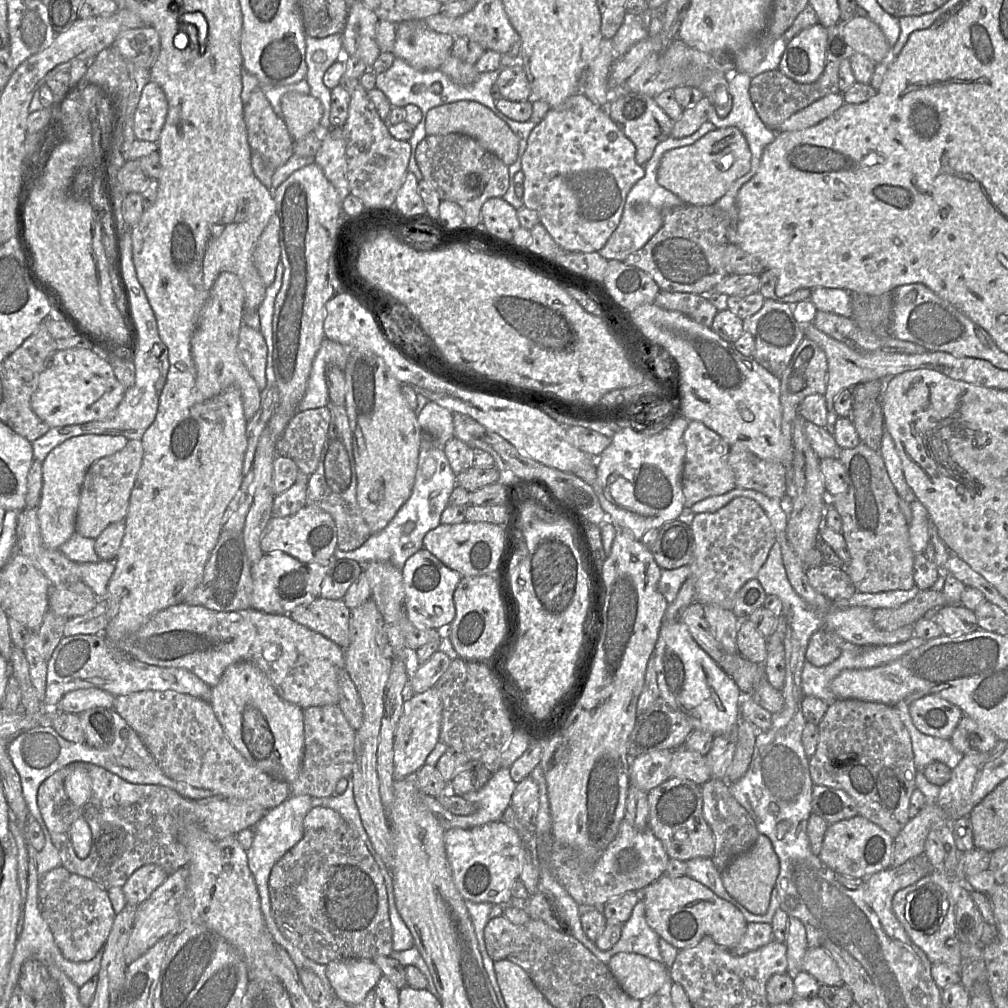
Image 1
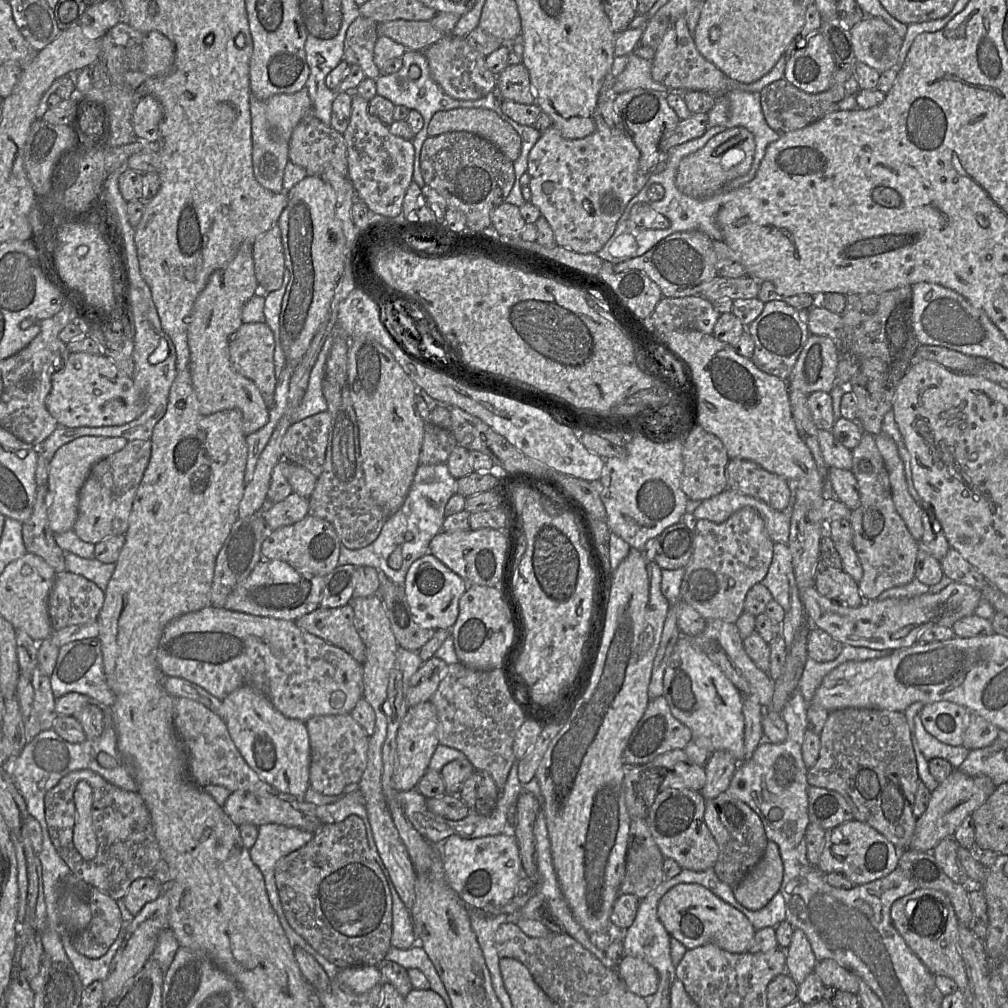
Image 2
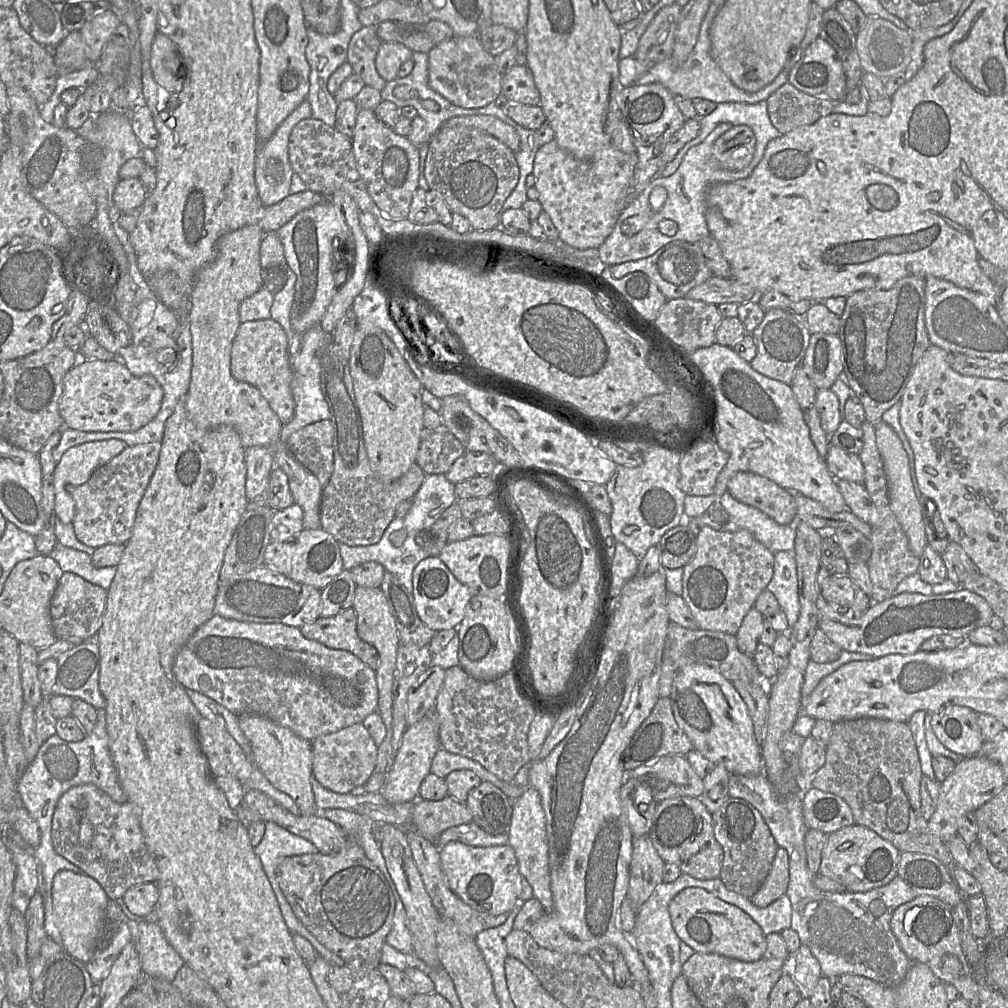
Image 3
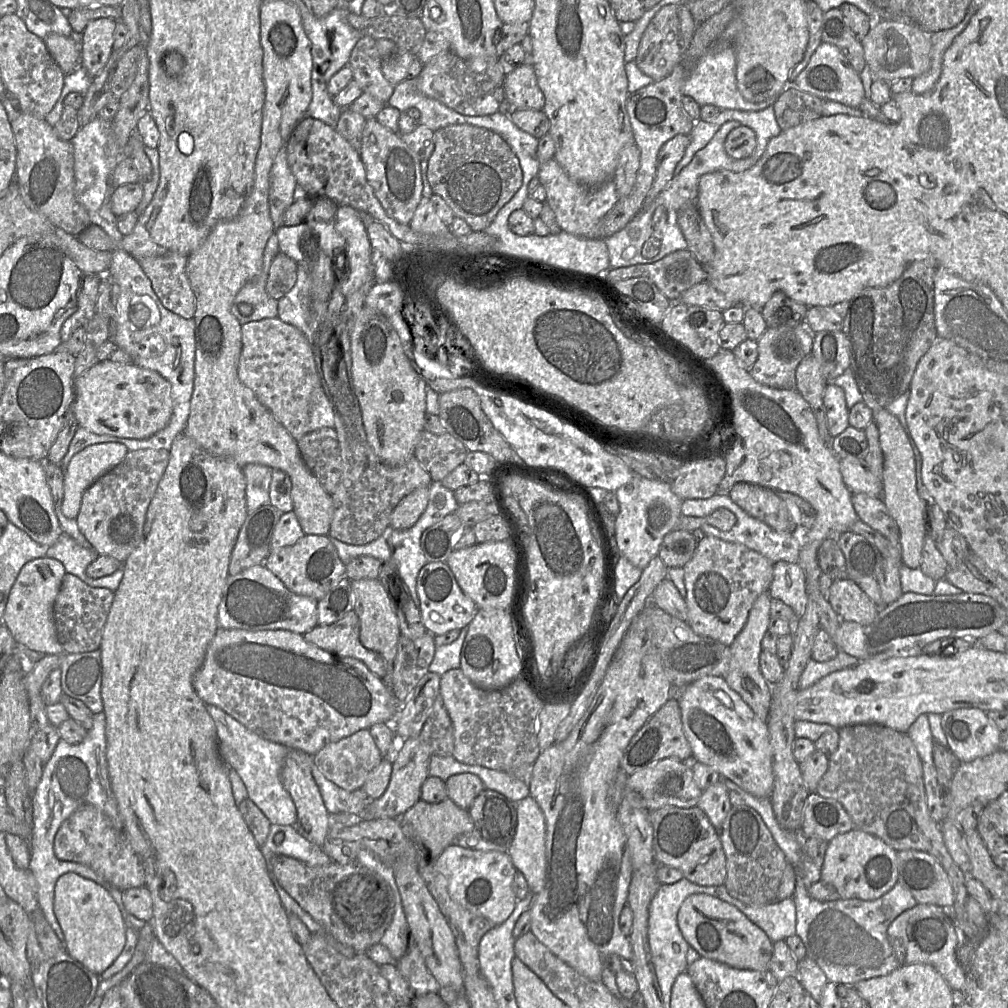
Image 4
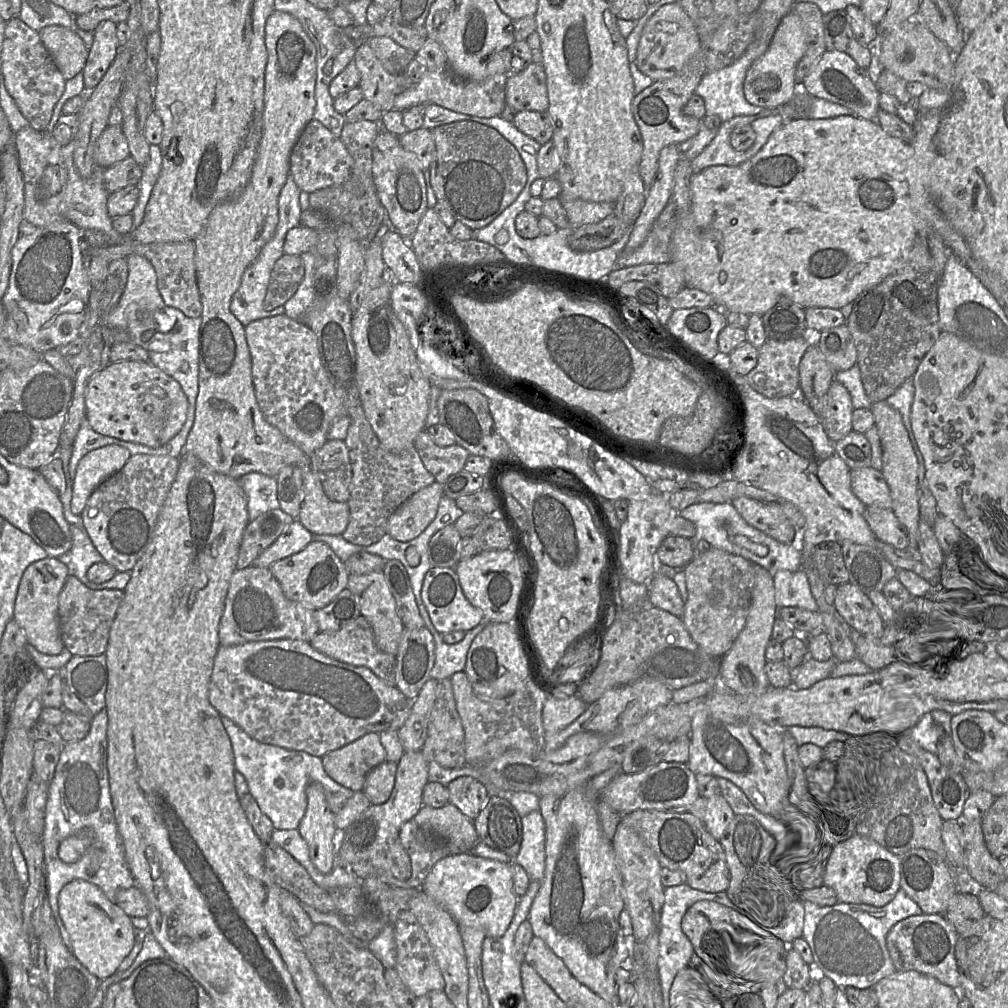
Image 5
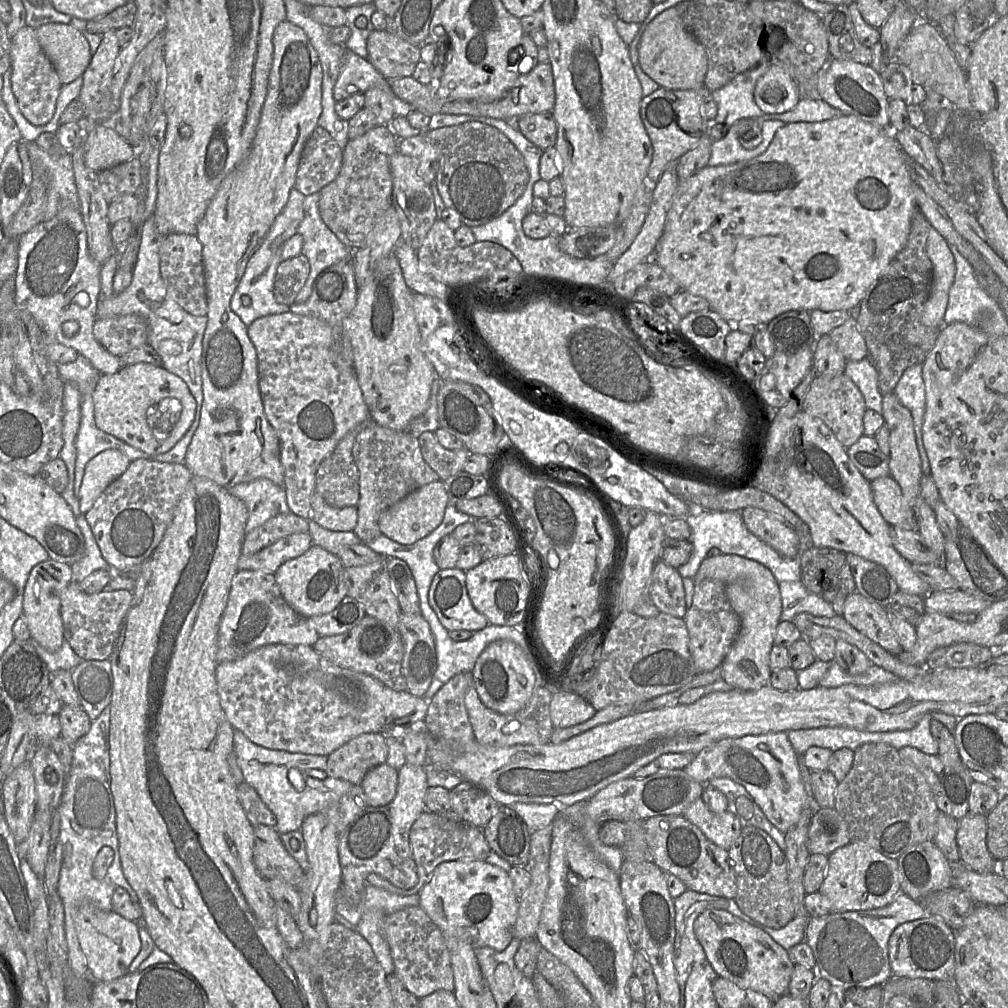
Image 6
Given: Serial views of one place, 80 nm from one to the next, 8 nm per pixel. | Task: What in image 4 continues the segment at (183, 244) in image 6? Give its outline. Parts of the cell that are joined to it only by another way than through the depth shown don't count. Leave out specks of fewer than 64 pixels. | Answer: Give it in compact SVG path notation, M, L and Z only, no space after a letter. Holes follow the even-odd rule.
M168 252L159 256L136 257L143 272L149 278L153 291L161 301L162 305L183 318L194 317L196 300L186 273L188 256L175 252Z

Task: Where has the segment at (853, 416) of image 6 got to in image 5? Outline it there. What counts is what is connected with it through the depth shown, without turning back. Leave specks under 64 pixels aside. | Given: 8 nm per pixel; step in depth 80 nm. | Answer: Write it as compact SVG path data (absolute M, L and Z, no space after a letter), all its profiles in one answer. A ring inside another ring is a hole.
M833 381L827 393L817 400L812 410L833 442L839 441L853 430L852 397L849 390L837 381Z

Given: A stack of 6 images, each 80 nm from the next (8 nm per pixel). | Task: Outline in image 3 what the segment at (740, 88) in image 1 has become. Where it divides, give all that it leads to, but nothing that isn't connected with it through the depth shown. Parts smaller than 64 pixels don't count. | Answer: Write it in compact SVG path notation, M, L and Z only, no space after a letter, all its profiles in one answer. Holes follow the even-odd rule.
M766 101L755 104L741 102L719 103L710 114L700 117L698 135L679 150L675 158L662 169L659 175L670 176L673 174L679 168L688 150L703 142L720 123L747 125L752 129L756 139L752 159L754 159L753 163L757 163L757 165L764 155L768 142L781 135L769 118Z

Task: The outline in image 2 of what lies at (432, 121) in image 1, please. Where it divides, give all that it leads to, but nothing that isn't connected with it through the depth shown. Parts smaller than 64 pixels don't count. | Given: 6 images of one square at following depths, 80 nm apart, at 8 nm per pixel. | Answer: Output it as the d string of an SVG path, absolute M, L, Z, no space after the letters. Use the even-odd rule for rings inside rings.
M486 108L442 110L433 115L428 125L429 137L456 131L467 131L486 139L512 162L520 155L520 136L492 110Z

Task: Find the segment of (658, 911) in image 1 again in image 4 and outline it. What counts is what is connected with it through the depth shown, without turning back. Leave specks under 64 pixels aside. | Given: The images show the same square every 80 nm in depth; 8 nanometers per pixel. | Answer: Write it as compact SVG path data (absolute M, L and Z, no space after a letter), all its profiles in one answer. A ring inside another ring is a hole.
M706 893L692 894L682 903L677 922L685 940L702 957L737 969L769 970L773 941L735 906Z

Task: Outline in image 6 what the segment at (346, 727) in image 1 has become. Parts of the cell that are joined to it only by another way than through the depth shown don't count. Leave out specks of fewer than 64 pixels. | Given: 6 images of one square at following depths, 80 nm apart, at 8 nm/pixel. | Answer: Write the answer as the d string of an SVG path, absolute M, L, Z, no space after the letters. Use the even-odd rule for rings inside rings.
M363 733L351 739L327 756L327 769L321 775L360 785L372 768L387 761L386 734Z

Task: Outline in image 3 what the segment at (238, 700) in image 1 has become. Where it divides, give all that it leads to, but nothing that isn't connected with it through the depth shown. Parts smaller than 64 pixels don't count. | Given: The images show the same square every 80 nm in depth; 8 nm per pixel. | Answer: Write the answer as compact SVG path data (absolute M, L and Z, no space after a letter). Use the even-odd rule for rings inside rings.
M256 714L238 716L239 727L250 742L251 761L269 782L289 795L300 810L300 815L315 815L317 806L311 784L312 743L299 737L292 730Z

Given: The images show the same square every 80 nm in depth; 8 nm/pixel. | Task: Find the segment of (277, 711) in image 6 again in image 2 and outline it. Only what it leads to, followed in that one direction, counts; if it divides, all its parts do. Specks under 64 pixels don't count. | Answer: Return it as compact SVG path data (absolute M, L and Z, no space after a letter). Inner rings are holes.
M208 606L199 611L184 614L171 621L163 630L157 650L156 662L163 676L179 677L188 680L222 700L238 688L249 686L263 694L273 706L284 716L306 723L314 716L350 714L357 702L363 698L363 666L343 649L329 644L325 640L300 629L294 621L272 617L256 616L242 612L230 611L224 608Z

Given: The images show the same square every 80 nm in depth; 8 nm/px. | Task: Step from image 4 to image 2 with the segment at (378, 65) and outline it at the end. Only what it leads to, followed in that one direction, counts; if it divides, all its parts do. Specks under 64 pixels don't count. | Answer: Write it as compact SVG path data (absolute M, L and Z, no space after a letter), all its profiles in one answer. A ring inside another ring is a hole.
M362 15L355 19L346 33L343 58L348 64L359 66L365 77L374 81L381 75L374 62L377 26L377 22Z

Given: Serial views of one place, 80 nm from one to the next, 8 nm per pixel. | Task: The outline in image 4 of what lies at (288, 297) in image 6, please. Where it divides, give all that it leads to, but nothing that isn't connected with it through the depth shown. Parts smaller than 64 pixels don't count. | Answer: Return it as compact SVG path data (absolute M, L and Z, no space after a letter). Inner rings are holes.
M278 253L273 259L266 282L268 295L275 300L285 296L298 279L298 265L284 253Z

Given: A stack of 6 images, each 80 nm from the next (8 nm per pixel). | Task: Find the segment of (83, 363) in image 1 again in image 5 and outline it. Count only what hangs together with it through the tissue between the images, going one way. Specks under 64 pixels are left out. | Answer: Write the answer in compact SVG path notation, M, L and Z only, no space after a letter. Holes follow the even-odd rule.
M111 362L89 381L85 417L97 433L127 442L158 448L182 429L188 400L180 384L150 362Z

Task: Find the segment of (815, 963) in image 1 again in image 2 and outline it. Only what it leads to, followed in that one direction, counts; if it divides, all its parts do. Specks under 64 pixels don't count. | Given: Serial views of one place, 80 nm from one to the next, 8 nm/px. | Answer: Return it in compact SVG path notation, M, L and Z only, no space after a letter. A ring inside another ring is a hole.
M832 959L818 961L814 967L815 973L826 987L834 987L857 995L860 978L850 970L841 967Z

